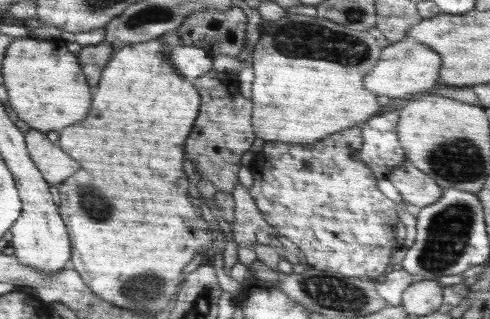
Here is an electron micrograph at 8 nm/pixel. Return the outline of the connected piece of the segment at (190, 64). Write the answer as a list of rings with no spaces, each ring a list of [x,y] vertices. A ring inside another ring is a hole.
[[[180,44],[180,48],[172,50],[172,64],[176,64],[178,72],[184,78],[198,79],[199,76],[206,75],[211,71],[214,62],[212,61],[213,55],[207,49],[198,47],[188,47]]]

